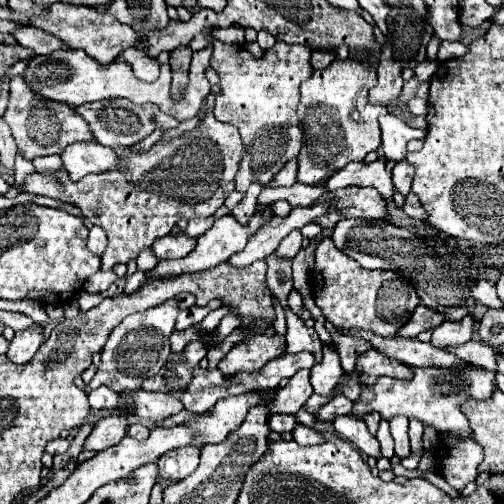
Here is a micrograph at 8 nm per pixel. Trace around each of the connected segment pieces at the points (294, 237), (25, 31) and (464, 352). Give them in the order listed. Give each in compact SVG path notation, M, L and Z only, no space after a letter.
M293 230L285 236L285 250L279 248L277 254L279 256L285 256L285 258L293 258L299 250L301 250L301 242L303 242L303 234L301 230Z
M23 26L19 28L19 32L13 34L17 38L17 42L25 48L31 48L35 54L51 54L55 50L61 50L65 44L63 40L59 40L57 36L39 30L35 26Z
M469 340L469 342L459 344L459 346L447 346L445 352L457 356L459 360L465 360L469 364L475 364L475 366L481 366L487 370L495 370L495 356L499 354L491 346L477 342L477 340Z

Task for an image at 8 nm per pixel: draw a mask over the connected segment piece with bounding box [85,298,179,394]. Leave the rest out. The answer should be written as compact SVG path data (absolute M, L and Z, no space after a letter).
M169 298L155 308L127 316L119 326L115 326L113 332L109 334L107 344L101 350L101 356L103 356L101 366L99 366L97 374L93 376L93 380L89 382L89 386L85 388L85 392L89 394L91 390L95 390L99 386L109 386L115 392L141 388L143 380L155 376L171 354L169 336L175 330L177 314L179 314L177 298Z

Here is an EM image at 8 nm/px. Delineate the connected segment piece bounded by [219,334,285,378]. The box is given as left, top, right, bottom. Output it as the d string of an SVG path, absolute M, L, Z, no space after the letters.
M255 336L245 340L229 350L229 354L219 362L219 370L223 376L231 378L239 372L259 372L267 360L279 356L283 352L285 340L275 336Z

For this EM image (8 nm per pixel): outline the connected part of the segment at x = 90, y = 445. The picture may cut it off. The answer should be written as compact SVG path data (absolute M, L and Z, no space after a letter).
M113 414L109 418L103 418L99 420L91 434L87 436L85 440L85 446L83 450L91 450L91 452L101 452L109 446L115 446L121 436L127 432L127 420L125 420L125 414Z

